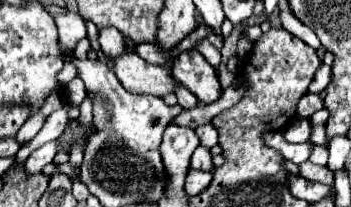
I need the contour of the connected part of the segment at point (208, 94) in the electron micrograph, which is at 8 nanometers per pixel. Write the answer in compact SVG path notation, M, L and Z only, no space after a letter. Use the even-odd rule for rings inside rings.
M197 49L183 51L173 65L173 79L187 87L199 101L213 103L221 95L221 85L215 69L197 53Z

